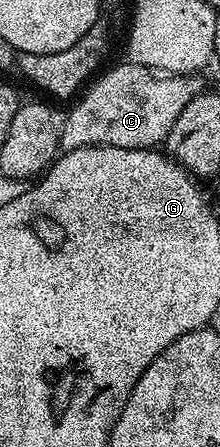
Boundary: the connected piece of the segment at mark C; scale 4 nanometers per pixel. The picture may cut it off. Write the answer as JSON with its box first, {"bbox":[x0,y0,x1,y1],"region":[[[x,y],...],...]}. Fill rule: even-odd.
{"bbox":[60,64,203,150],"region":[[[125,64],[108,70],[106,74],[103,72],[73,102],[74,110],[60,125],[60,145],[63,150],[86,149],[89,145],[111,145],[125,149],[161,146],[168,131],[172,131],[172,123],[180,119],[180,111],[192,103],[196,94],[203,92],[201,76],[164,73],[146,69],[142,65]]]}

